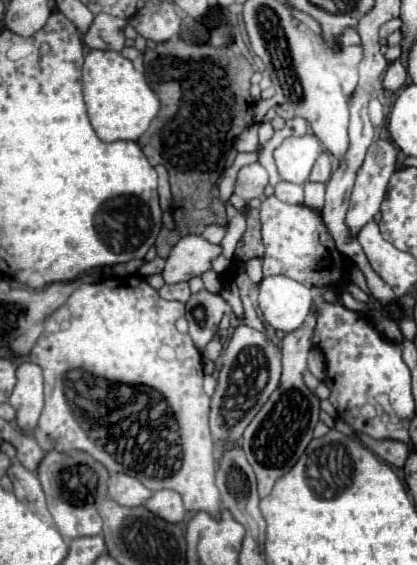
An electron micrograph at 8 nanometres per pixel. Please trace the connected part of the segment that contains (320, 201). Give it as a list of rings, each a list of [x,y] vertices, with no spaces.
[[[306,183],[304,185],[304,191],[306,191],[306,197],[304,197],[304,205],[310,207],[312,211],[320,213],[322,207],[324,207],[324,191],[326,191],[326,185],[324,183]]]

